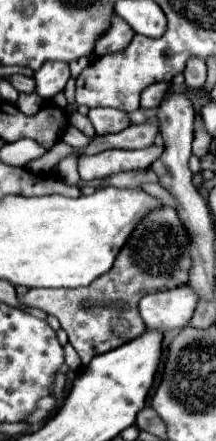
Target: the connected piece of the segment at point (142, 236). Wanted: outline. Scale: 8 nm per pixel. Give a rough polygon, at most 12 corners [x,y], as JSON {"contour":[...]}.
{"contour":[[172,206],[138,222],[110,272],[20,300],[56,316],[86,366],[146,332],[142,296],[188,282]]}

